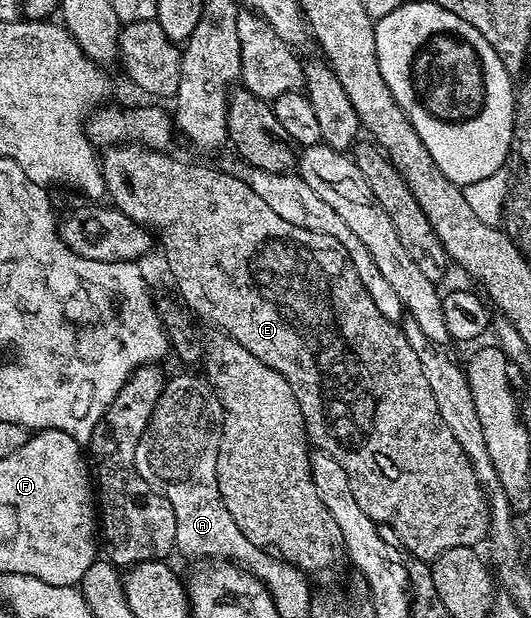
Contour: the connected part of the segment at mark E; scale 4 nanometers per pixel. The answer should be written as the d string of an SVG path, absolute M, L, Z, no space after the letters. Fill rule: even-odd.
M115 144L100 153L101 173L108 199L112 207L119 209L127 218L136 224L144 224L159 237L159 244L165 247L165 264L173 275L173 284L182 300L197 316L202 316L209 324L214 324L218 333L229 336L243 350L249 350L263 362L263 366L271 366L287 378L287 386L295 390L295 402L299 402L299 410L305 419L305 435L309 437L314 449L326 452L343 470L347 470L347 478L351 482L351 494L355 494L355 502L363 514L371 517L377 525L386 524L395 530L400 547L408 555L420 560L431 562L443 554L443 550L455 550L455 546L472 548L480 545L489 534L489 506L481 485L475 482L475 470L463 454L463 446L455 442L455 434L447 430L447 422L439 418L439 410L435 406L435 397L431 395L431 386L427 386L427 374L423 370L423 362L411 350L411 342L407 342L404 331L394 321L383 318L379 310L375 310L375 302L371 302L371 294L359 287L351 265L335 238L327 234L319 234L315 230L307 230L303 226L295 226L295 222L286 222L279 218L251 186L240 175L232 176L229 172L220 172L217 168L204 168L201 164L188 164L185 160L176 160L165 150L142 148L141 145ZM357 340L357 356L329 356L329 352L345 352Z

